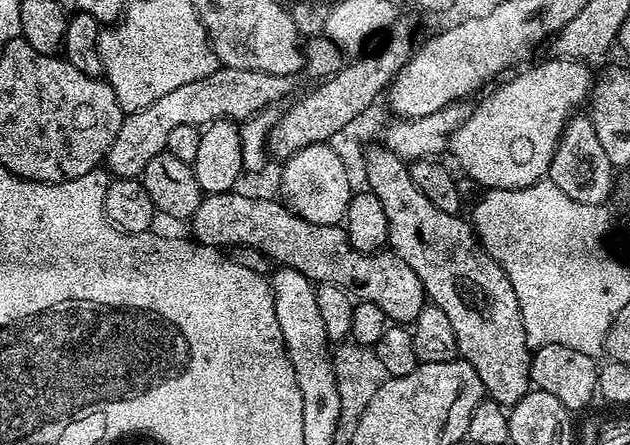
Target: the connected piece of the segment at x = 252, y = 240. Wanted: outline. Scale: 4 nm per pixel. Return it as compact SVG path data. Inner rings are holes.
M234 190L207 194L191 215L189 227L190 235L200 244L209 248L219 248L223 244L256 248L276 265L301 270L301 274L316 285L337 286L356 301L364 300L373 302L373 306L381 306L388 321L397 324L410 325L417 314L421 314L423 305L428 303L421 278L417 278L417 274L413 274L409 265L401 262L394 252L356 252L340 225L314 225L291 212L278 199L247 198Z

